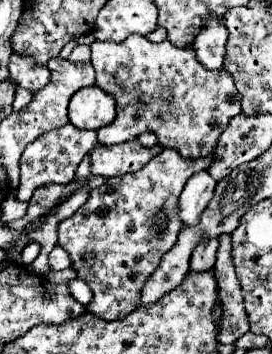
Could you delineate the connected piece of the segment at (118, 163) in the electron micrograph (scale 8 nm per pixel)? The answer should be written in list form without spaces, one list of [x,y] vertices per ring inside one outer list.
[[[130,140],[124,144],[114,146],[96,146],[92,154],[92,174],[98,176],[122,176],[128,172],[136,172],[146,162],[150,162],[154,156],[158,156],[164,150],[164,146],[152,146],[146,148],[138,140]]]

